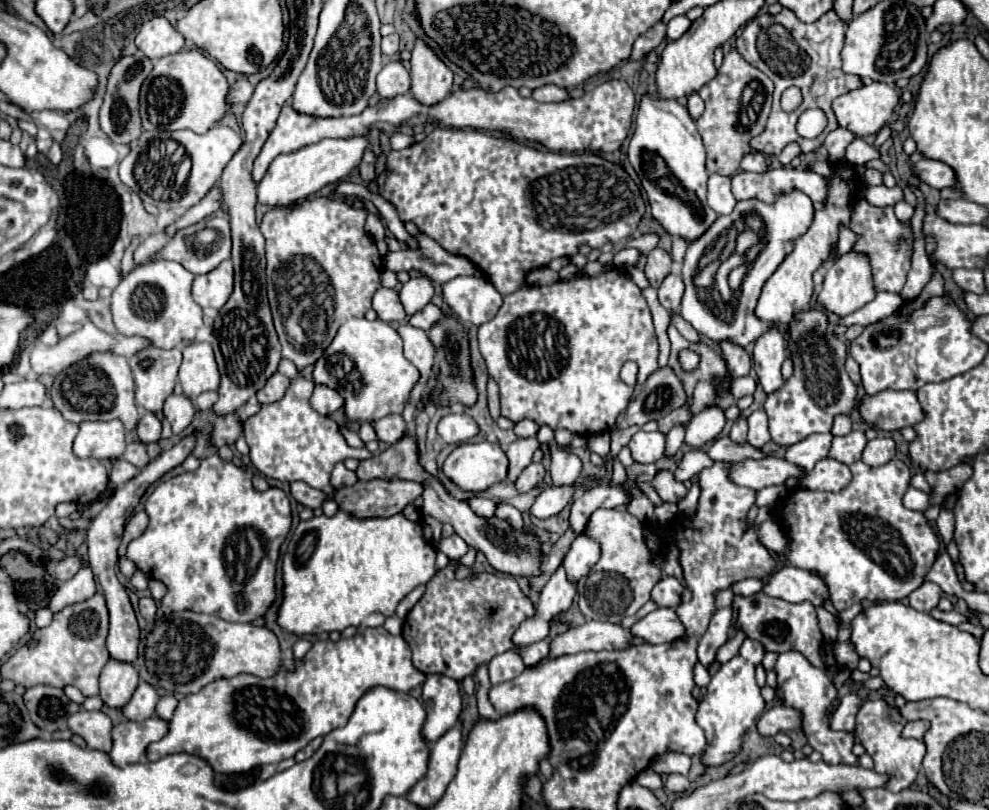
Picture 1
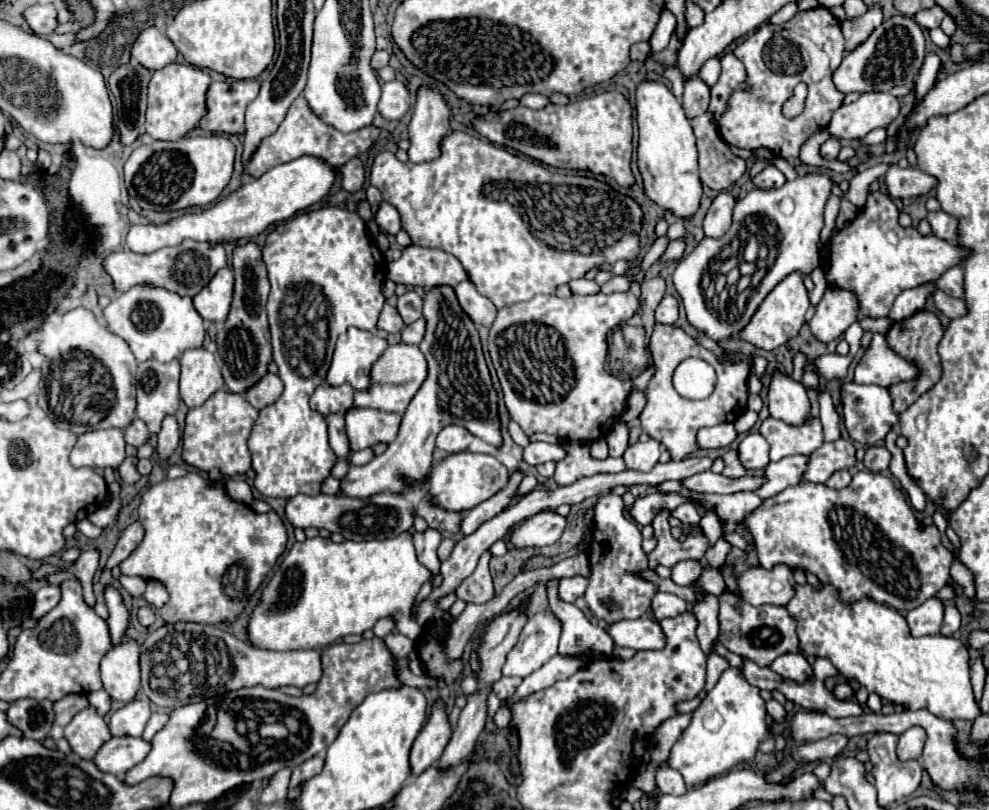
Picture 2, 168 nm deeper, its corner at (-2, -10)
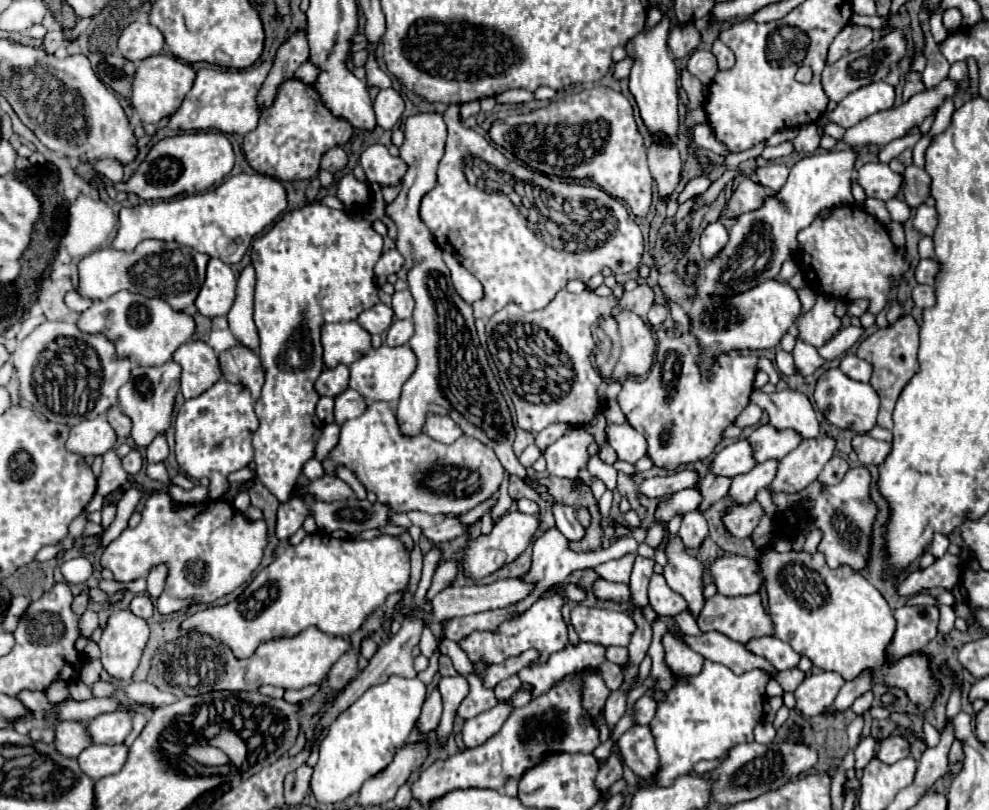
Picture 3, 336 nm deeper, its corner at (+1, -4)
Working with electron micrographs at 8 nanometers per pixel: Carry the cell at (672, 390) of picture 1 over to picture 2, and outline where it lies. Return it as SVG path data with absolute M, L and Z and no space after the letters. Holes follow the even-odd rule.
M619 420L619 422L611 428L611 432L607 434L605 440L607 440L607 444L609 444L609 456L619 458L619 456L625 452L625 448L627 448L627 440L629 440L627 424L625 424L623 420Z

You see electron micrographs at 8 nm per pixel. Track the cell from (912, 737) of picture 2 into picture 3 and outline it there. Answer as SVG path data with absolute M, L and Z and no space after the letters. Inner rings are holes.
M888 736L880 742L880 750L878 750L878 758L886 764L894 764L906 756L910 756L912 744L906 736Z

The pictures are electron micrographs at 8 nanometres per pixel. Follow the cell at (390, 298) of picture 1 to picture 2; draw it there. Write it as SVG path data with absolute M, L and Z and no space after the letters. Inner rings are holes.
M385 304L383 306L383 310L381 310L381 316L379 316L379 322L377 322L377 328L381 328L381 330L387 330L387 332L401 332L403 330L403 320L401 320L401 316L399 316L399 312L397 312L397 308L393 308L393 306L389 306L389 304Z

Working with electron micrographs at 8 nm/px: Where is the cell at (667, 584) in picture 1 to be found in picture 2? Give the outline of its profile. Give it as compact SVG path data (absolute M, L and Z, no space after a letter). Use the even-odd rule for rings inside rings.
M657 592L653 596L653 602L651 602L651 608L657 616L657 620L663 620L663 618L673 618L673 616L679 616L687 610L687 602L675 594L669 594L669 592Z

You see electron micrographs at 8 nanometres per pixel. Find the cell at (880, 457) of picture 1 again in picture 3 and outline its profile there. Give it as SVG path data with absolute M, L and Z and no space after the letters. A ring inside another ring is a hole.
M856 434L852 440L852 448L858 454L858 460L868 466L868 464L882 464L886 456L890 454L890 444L874 440L868 434Z

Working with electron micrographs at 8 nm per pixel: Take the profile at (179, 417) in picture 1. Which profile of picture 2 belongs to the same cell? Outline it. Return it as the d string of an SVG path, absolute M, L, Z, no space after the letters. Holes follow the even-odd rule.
M167 416L163 420L163 428L159 432L159 440L157 440L157 448L155 448L155 452L161 460L167 460L175 452L175 448L179 444L179 436L181 436L179 424L177 424L175 416Z

